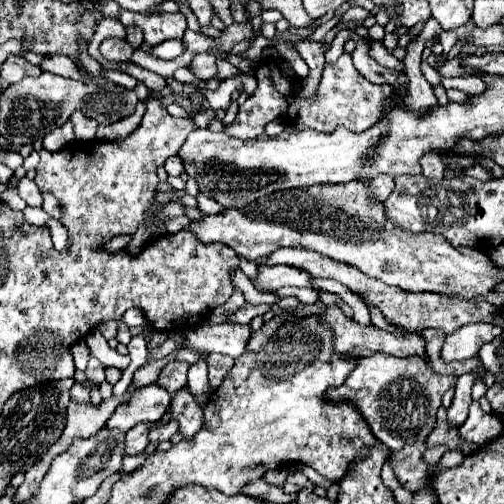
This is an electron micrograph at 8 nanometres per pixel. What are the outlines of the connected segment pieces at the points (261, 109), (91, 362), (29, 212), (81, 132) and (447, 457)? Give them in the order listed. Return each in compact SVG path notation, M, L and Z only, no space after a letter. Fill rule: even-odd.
M344 52L338 58L338 62L324 64L320 86L316 90L314 100L302 98L298 94L298 86L304 86L306 78L300 78L296 72L286 70L284 66L278 66L276 62L260 64L254 70L254 76L258 80L258 88L240 106L236 122L230 124L230 134L240 136L242 140L260 136L264 132L264 124L272 120L280 120L280 118L290 120L296 126L296 130L312 128L324 134L332 134L336 126L344 126L352 132L364 132L380 120L380 104L392 94L392 88L388 84L378 86L364 80L352 66L352 58L348 52Z
M90 354L88 358L88 368L86 368L86 376L88 376L88 382L84 382L86 388L90 388L90 384L102 384L104 380L104 366L102 362Z
M27 206L23 210L24 219L26 222L36 226L46 226L50 216L41 209L42 208Z
M74 112L72 114L72 124L74 124L74 134L76 134L76 140L80 142L90 142L96 138L96 128L98 128L98 122L94 122L92 118L84 116L82 112Z
M454 450L448 451L447 453L445 452L441 457L440 464L442 464L444 468L450 468L461 464L464 458L465 455L463 455L461 452L454 451Z

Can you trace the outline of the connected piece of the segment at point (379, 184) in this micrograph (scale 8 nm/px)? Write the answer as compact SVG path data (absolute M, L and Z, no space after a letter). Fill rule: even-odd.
M378 174L378 178L368 180L368 186L370 186L370 198L374 198L374 202L384 202L394 188L394 178Z

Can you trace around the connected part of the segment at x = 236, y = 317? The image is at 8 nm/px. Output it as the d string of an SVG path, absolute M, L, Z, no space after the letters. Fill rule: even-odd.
M244 304L240 310L228 314L228 316L226 316L226 322L230 322L230 324L248 324L254 316L258 316L258 314L266 314L268 310L270 310L268 304L258 304L258 306Z

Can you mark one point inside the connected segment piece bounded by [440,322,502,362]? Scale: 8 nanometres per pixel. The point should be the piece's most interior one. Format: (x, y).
(466, 341)

